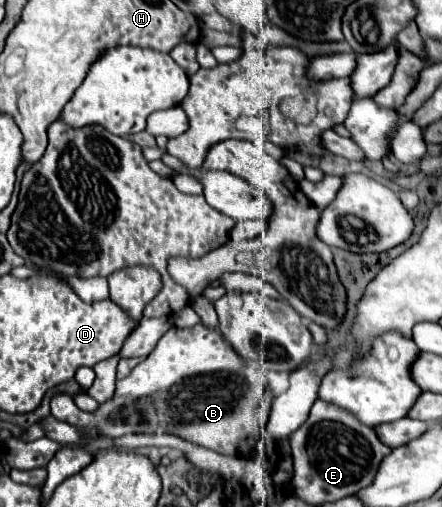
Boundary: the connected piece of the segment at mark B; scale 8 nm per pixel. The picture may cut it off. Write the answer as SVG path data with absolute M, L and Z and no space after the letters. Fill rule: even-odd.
M197 323L195 327L189 327L189 329L171 327L157 341L157 347L153 349L153 353L147 359L143 359L131 371L131 375L127 375L125 379L119 379L115 397L103 403L95 413L83 413L81 409L75 407L71 395L61 393L51 399L51 415L57 417L59 421L67 421L75 427L81 427L83 431L97 431L99 435L109 439L115 439L127 433L169 433L189 443L217 451L221 455L247 459L259 449L257 445L253 445L253 441L259 435L263 435L267 429L271 399L257 409L245 407L243 397L245 397L247 381L243 371L245 371L243 359L235 353L235 349L223 339L223 335L217 329L205 327L203 323Z

